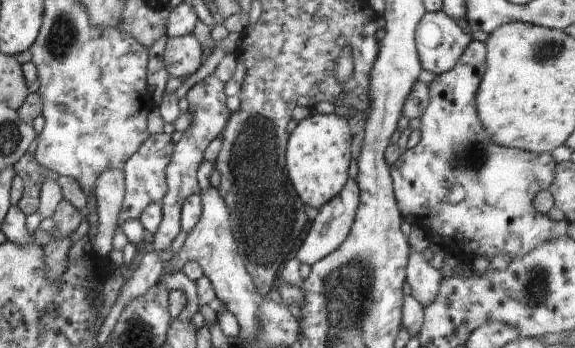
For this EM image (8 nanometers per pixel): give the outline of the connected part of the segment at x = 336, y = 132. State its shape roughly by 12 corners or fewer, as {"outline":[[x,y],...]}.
{"outline":[[311,113],[285,161],[305,205],[320,210],[349,179],[344,117]]}

